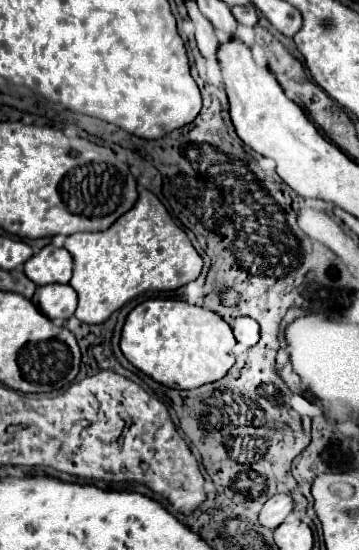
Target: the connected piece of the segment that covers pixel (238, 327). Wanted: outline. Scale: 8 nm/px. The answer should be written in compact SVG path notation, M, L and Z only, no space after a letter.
M238 317L236 323L234 323L234 337L236 337L238 343L242 343L246 347L256 345L256 341L260 339L258 323L250 317Z

